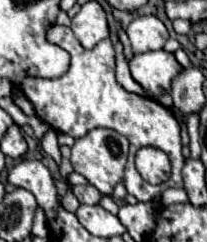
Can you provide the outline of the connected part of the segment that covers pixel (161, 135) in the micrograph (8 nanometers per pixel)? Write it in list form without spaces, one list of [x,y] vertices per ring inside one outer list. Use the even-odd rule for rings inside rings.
[[[53,24],[47,32],[49,42],[55,46],[63,48],[71,56],[69,70],[61,78],[25,78],[21,82],[21,92],[29,98],[29,102],[35,108],[37,118],[41,118],[47,126],[51,126],[55,132],[69,134],[73,138],[85,136],[93,128],[111,128],[123,134],[131,148],[127,157],[124,171],[123,184],[129,194],[133,194],[141,202],[151,202],[155,200],[163,190],[167,188],[183,188],[183,178],[181,178],[181,168],[183,168],[183,154],[181,154],[181,128],[175,116],[171,114],[169,108],[161,106],[155,100],[129,94],[125,92],[117,80],[115,80],[115,52],[111,40],[99,42],[95,48],[87,50],[79,44],[71,28],[67,26],[57,26]],[[141,146],[155,146],[161,148],[171,163],[171,178],[161,184],[161,186],[151,186],[145,184],[145,180],[139,176],[133,164],[133,156]]]

